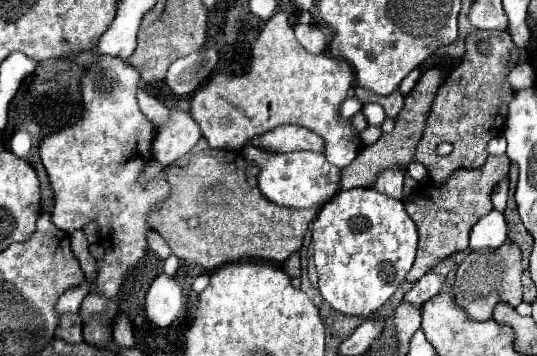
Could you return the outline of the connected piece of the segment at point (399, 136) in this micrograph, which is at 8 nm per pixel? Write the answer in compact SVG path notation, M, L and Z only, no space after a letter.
M439 67L427 69L417 85L413 87L413 91L405 97L405 105L401 109L401 113L395 117L395 129L391 133L383 133L373 145L367 145L359 151L359 155L355 157L355 161L343 169L343 189L351 189L351 187L371 187L375 183L375 179L379 177L379 173L383 169L389 167L399 167L399 169L407 169L409 163L415 161L415 145L419 145L419 137L423 137L423 129L425 129L425 121L427 121L427 113L431 111L431 101L435 99L435 93L439 89L439 85L445 81L445 71Z

